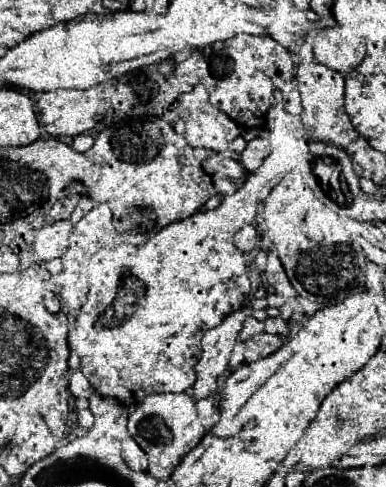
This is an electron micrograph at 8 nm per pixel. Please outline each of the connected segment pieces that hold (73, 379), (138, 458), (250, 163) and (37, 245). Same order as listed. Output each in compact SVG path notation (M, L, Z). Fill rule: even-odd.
M71 371L71 377L69 377L69 391L71 391L71 395L75 397L75 399L79 399L79 397L85 397L85 393L91 389L91 385L89 385L89 381L87 381L87 377L83 375L83 371Z
M131 437L123 443L123 459L133 471L147 471L147 465L149 465L147 457L141 451L141 447L135 443L135 439Z
M261 137L251 139L251 141L247 143L247 147L245 147L245 151L241 153L241 163L243 163L245 171L247 171L247 173L253 173L253 171L263 163L263 159L265 159L269 153L271 153L271 151L269 151L265 139L261 139Z
M69 219L49 221L45 227L41 227L33 241L33 253L37 255L37 259L49 261L55 257L63 257L69 247L71 229L73 229L73 223Z

